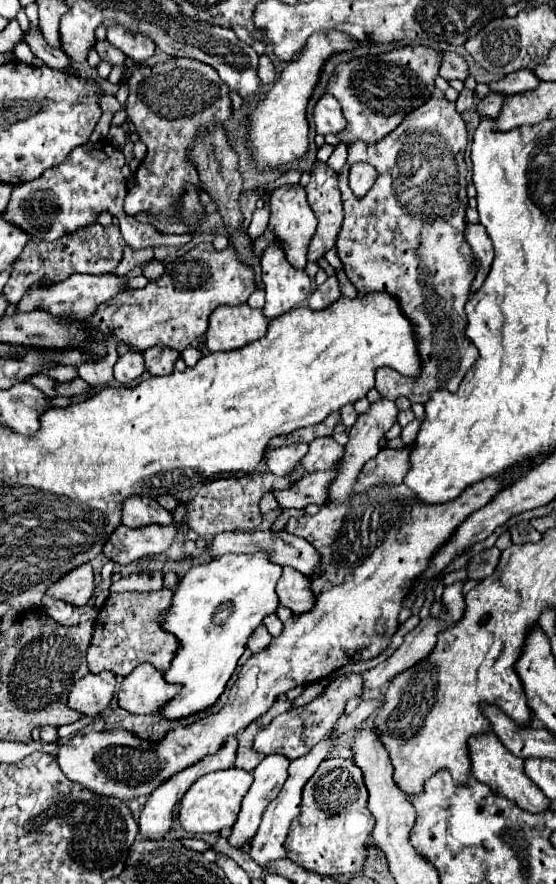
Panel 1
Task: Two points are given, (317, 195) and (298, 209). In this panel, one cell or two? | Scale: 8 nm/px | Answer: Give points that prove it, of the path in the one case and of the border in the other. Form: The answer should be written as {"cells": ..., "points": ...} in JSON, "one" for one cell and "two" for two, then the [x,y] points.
{"cells":"two","points":[[304,188],[309,206],[318,220],[316,232],[313,238],[311,238],[311,243],[308,247],[308,261]]}

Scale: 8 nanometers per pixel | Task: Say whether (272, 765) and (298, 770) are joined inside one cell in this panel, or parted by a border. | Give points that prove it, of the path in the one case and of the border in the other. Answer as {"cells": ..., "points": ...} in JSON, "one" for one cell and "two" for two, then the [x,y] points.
{"cells":"two","points":[[251,842],[259,829],[267,806],[279,795],[285,780],[287,780],[290,761]]}

